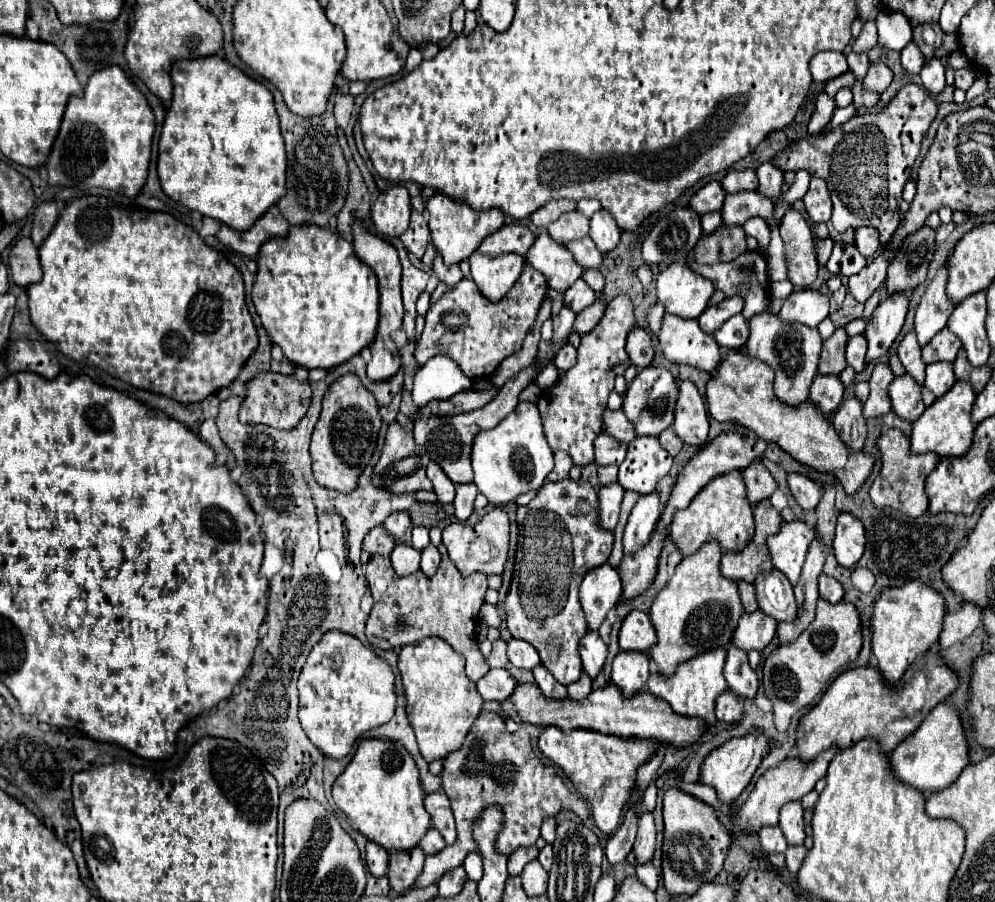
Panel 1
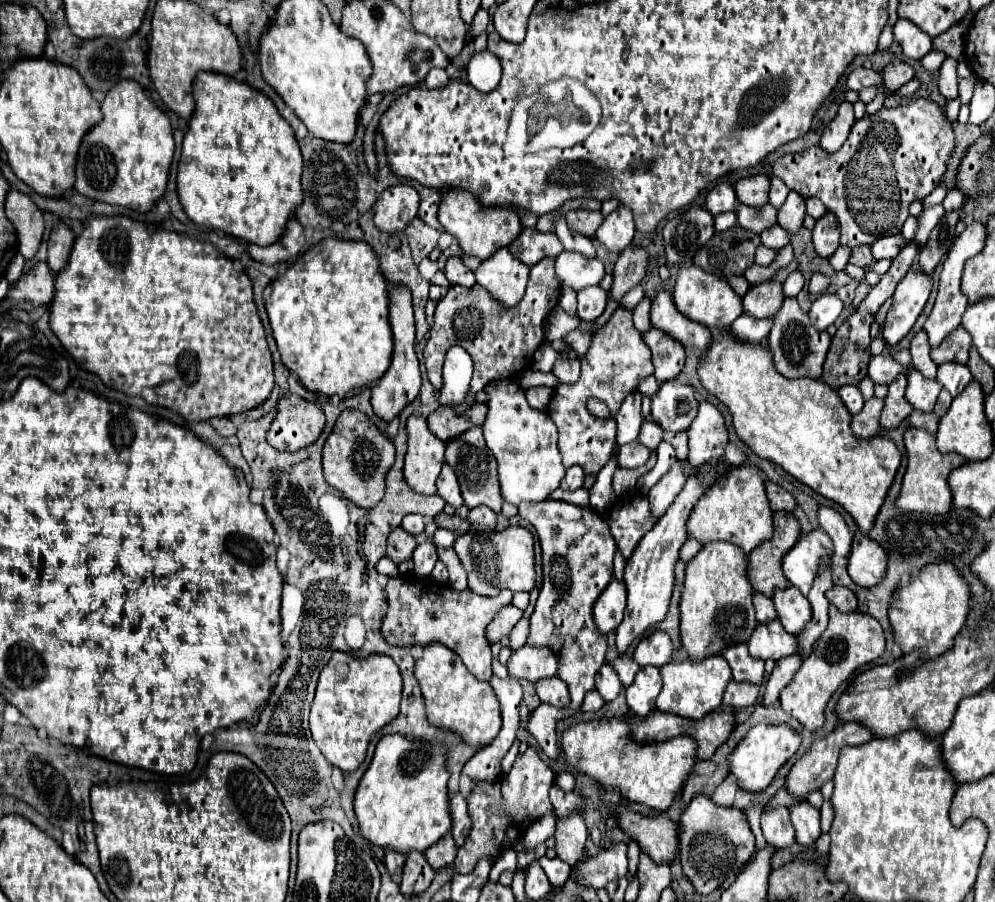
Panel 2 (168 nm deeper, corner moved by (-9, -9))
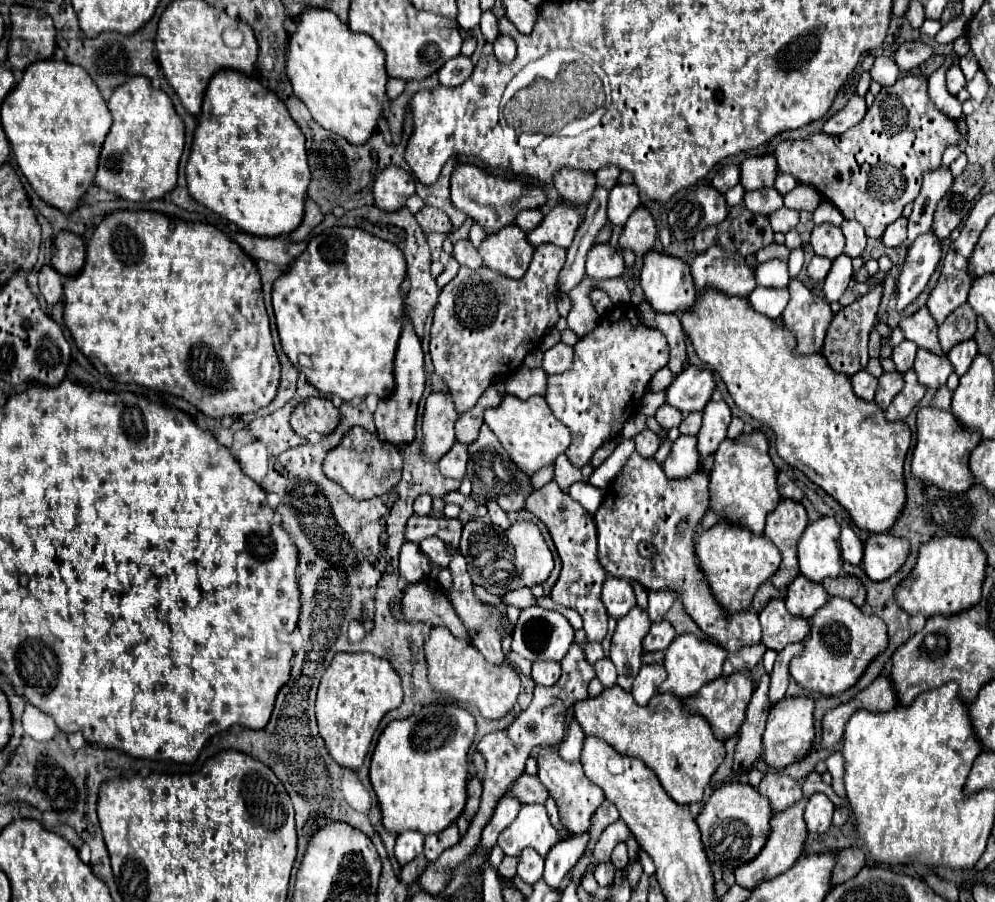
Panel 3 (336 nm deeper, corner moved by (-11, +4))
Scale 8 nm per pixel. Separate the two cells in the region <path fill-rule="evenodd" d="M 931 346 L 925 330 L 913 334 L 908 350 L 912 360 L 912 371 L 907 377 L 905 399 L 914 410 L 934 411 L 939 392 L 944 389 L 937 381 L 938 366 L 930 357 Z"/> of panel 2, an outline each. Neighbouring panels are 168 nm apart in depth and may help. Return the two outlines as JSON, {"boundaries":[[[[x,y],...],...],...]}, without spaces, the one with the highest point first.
{"boundaries":[[[[925,330],[913,334],[908,350],[910,351],[912,368],[920,371],[923,376],[935,379],[938,366],[930,357],[931,346]]],[[[912,368],[907,377],[905,399],[913,406],[914,410],[922,412],[934,411],[935,402],[942,389],[944,387],[936,378],[929,379],[917,369]]]]}

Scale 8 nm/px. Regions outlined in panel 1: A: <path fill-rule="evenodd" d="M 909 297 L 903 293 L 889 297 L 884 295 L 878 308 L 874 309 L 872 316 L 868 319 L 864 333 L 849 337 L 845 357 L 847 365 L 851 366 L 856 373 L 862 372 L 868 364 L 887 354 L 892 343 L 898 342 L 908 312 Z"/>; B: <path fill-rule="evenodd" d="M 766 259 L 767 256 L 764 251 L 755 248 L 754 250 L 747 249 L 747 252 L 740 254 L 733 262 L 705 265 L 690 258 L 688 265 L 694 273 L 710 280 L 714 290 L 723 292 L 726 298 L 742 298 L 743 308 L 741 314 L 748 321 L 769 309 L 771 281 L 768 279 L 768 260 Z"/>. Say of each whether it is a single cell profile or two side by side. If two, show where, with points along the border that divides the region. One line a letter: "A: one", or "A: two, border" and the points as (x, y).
A: two, border (863, 334), (866, 341), (864, 361), (867, 364)
B: one

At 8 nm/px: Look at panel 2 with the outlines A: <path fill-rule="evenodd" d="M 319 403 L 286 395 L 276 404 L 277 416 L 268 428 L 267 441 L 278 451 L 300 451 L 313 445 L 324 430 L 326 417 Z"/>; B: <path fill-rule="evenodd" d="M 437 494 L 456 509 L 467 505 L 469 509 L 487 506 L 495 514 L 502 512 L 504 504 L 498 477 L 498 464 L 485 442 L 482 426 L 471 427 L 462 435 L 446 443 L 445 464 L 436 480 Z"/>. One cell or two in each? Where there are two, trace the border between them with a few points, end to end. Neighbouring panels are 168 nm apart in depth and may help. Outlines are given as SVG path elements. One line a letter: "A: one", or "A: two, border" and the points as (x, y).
A: one
B: two, border (445, 461), (455, 473), (464, 503)

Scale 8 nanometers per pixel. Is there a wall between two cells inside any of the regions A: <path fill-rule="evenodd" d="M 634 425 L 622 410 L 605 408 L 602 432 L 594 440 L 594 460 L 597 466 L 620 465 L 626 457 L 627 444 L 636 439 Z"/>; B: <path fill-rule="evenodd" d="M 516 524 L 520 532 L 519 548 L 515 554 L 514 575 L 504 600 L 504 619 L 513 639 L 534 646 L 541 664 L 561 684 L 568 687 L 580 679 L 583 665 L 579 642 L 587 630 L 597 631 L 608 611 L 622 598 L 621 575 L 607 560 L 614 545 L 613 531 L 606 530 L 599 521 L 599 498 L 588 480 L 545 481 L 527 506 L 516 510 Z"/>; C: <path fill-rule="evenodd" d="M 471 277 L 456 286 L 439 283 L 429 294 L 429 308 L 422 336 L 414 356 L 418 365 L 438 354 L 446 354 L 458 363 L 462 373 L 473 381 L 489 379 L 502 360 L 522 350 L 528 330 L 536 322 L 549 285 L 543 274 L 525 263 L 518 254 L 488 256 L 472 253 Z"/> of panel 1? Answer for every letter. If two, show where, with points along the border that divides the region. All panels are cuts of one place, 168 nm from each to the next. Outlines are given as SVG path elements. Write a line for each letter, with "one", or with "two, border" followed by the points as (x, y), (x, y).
A: two, border (602, 431), (614, 438), (626, 445)
B: two, border (606, 563), (590, 569), (583, 576), (578, 587), (578, 600), (589, 628)
C: two, border (525, 263), (515, 284), (496, 302), (490, 301), (476, 287), (471, 276)

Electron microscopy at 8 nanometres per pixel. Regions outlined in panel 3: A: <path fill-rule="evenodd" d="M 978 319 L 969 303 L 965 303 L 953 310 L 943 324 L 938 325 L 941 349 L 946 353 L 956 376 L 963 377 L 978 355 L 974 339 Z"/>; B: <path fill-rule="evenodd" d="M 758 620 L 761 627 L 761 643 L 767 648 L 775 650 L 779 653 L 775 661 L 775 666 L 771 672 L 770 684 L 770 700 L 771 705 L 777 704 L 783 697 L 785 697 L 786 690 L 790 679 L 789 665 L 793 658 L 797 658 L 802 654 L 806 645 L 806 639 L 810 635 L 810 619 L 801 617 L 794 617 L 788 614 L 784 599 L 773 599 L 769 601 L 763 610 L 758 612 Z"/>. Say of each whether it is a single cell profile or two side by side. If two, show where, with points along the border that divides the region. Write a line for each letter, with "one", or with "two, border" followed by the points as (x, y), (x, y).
A: two, border (973, 339), (957, 343), (945, 352)
B: two, border (805, 639), (789, 643), (778, 652)

